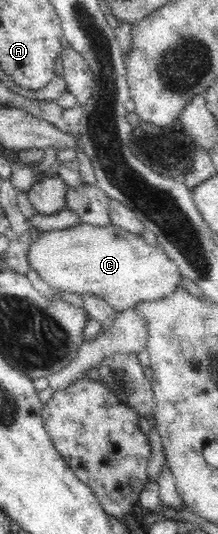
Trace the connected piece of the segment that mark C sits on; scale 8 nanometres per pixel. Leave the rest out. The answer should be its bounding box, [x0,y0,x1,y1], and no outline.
[27,223,183,313]

